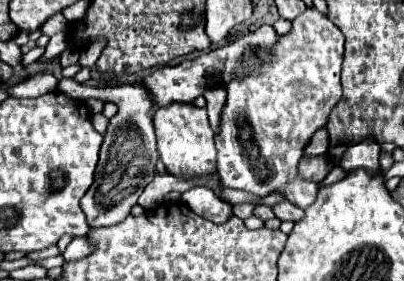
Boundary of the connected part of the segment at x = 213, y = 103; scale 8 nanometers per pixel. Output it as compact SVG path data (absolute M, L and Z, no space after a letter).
M222 86L206 88L206 92L204 92L206 110L208 110L208 116L210 116L210 126L214 130L218 128L218 122L220 122L220 112L224 108L224 96L226 96L226 90Z

